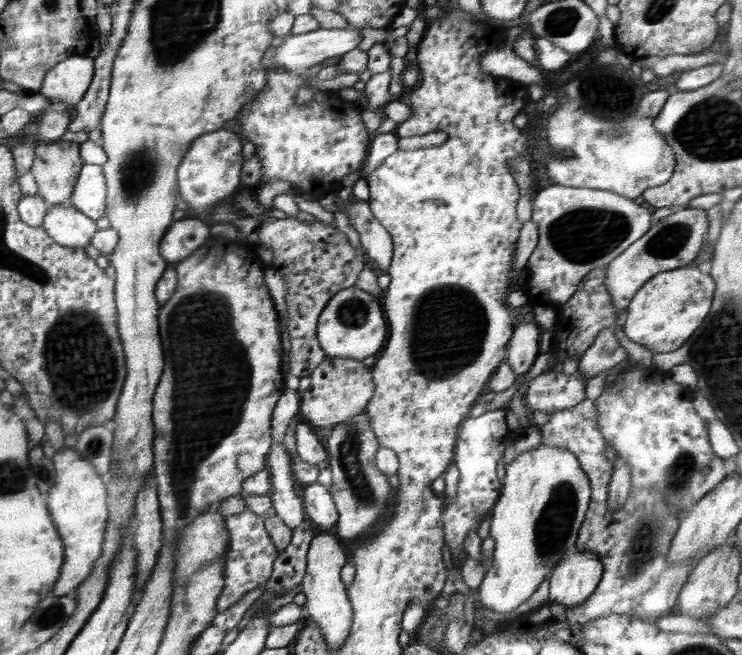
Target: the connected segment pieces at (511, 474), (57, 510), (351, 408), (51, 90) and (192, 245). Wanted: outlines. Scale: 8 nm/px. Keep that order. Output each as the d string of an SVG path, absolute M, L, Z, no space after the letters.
M540 443L516 456L505 470L502 496L490 511L494 553L476 592L480 604L495 612L516 610L544 578L552 576L568 548L575 548L591 499L588 475L566 447Z
M74 448L58 450L52 459L56 468L56 483L48 491L48 506L52 518L56 518L56 526L60 526L60 534L64 534L64 542L68 542L64 578L56 582L54 594L66 596L91 576L95 563L102 556L102 542L106 538L106 526L110 518L109 495L105 478Z
M330 356L310 373L310 382L310 388L301 393L299 414L294 423L308 423L316 431L330 427L334 430L335 426L365 412L377 388L374 378L370 378L370 370L364 368L362 361Z
M76 55L48 70L40 93L51 102L66 102L75 106L83 101L94 77L95 62L92 57Z
M182 218L168 229L160 250L167 261L179 263L211 236L210 228L200 219Z

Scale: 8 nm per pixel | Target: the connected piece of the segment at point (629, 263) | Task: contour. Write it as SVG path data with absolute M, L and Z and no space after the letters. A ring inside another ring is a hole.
M683 207L674 213L663 217L656 226L639 241L636 241L626 252L616 257L606 268L607 290L611 295L613 312L618 316L631 305L632 298L642 289L644 284L659 273L685 267L694 262L702 250L702 238L706 238L706 230L709 228L706 210L700 208Z

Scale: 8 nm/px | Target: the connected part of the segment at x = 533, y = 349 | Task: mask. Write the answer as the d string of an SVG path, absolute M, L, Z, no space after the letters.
M530 318L518 322L515 336L508 348L507 364L519 377L526 377L540 355L540 335L538 326Z

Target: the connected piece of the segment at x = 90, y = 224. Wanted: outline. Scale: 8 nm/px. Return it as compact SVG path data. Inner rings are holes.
M70 204L48 209L43 227L57 243L71 249L86 248L98 230L95 220Z

